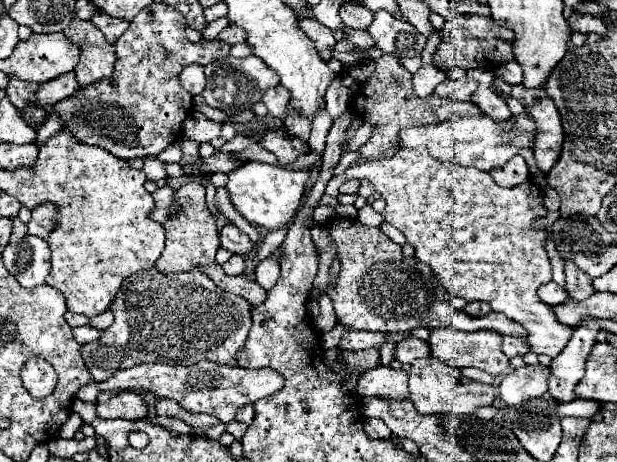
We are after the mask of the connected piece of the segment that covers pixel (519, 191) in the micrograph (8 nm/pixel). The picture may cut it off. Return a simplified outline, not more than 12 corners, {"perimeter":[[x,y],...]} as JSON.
{"perimeter":[[424,146],[354,164],[450,294],[562,352],[534,182],[436,162]]}

